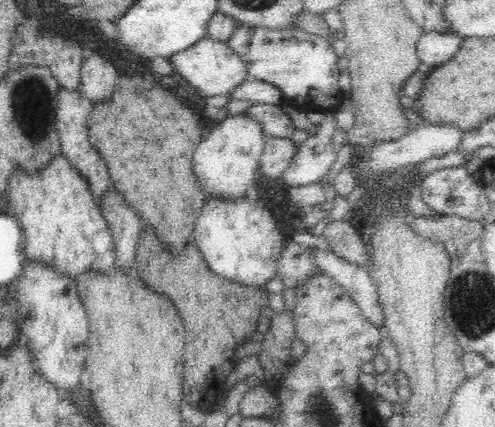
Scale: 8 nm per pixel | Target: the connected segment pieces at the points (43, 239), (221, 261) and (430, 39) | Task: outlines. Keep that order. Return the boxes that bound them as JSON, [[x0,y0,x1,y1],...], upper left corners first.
[[8,154,115,280],[192,196,284,290],[417,32,461,66]]

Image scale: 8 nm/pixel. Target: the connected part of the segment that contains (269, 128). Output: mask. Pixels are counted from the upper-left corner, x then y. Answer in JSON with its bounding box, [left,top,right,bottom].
[242,104,297,139]

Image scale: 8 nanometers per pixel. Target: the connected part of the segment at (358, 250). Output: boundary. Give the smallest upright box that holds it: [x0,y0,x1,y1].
[323,220,369,267]

